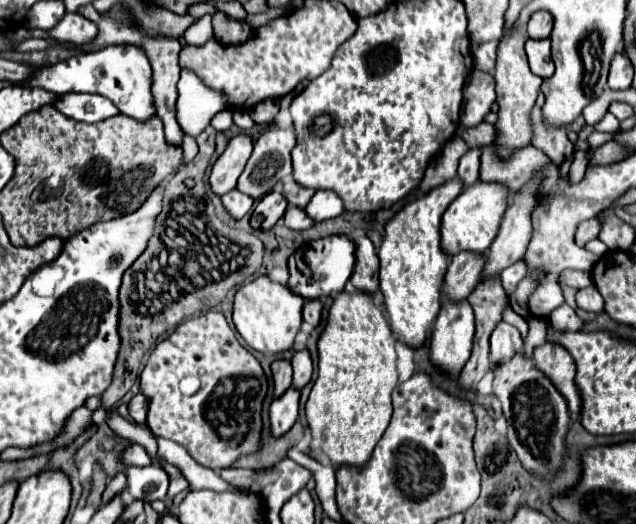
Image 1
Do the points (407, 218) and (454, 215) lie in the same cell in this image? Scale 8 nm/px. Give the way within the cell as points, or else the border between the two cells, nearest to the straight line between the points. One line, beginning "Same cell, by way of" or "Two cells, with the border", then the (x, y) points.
Two cells, with the border (452, 255), (443, 250), (440, 225), (445, 210), (451, 205), (451, 202), (455, 201), (455, 198), (459, 197), (464, 187)

